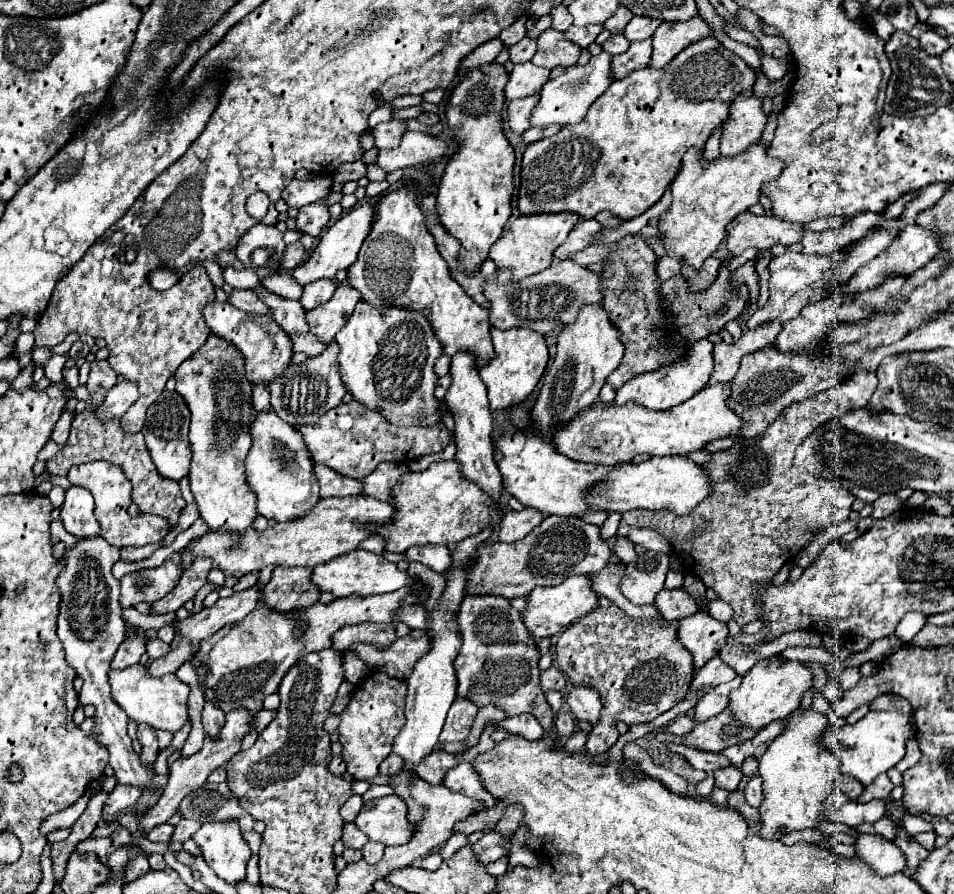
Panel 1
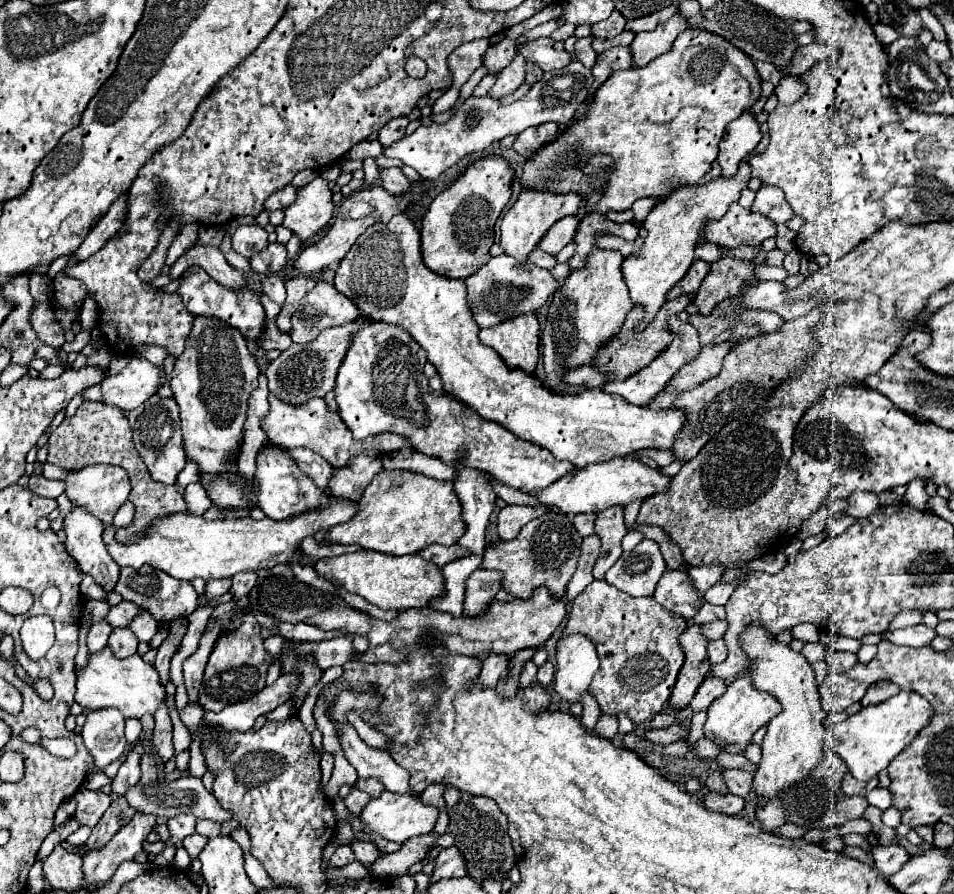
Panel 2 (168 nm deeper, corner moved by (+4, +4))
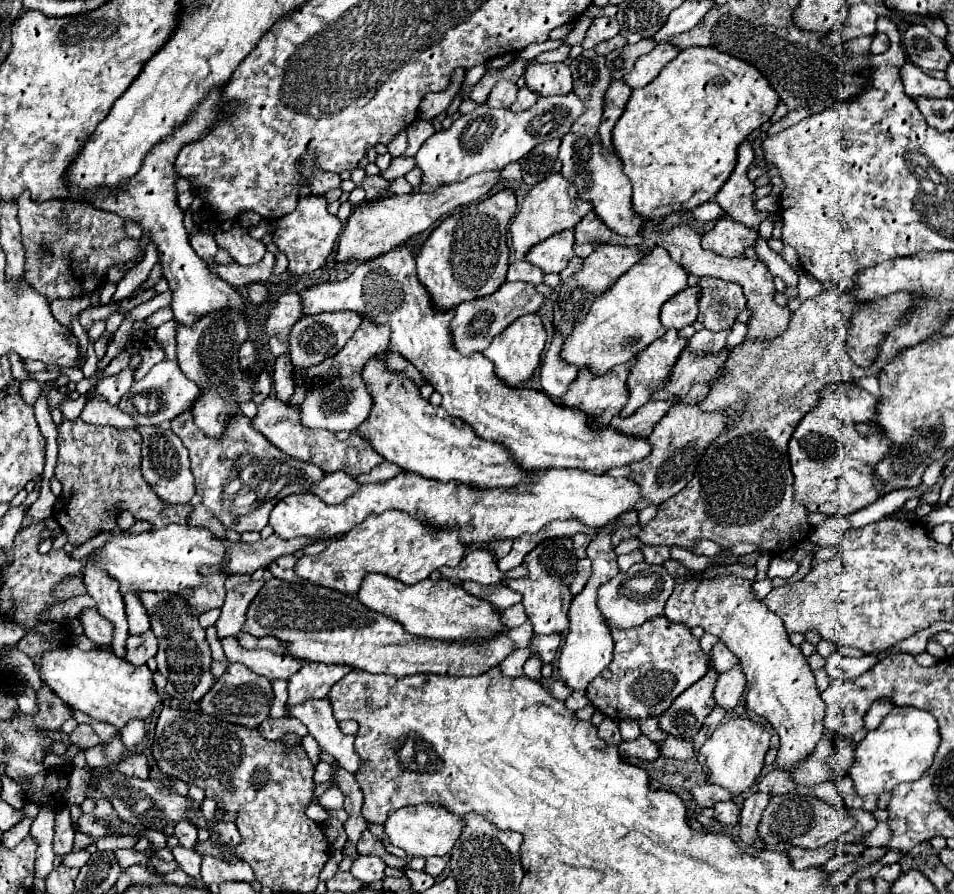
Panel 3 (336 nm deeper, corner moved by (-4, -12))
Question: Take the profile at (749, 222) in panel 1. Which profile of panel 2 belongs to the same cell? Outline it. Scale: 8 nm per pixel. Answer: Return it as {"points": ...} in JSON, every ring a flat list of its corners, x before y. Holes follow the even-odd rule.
{"points":[[737,202,731,204,727,214,721,220,705,226,703,236,709,242,739,248,739,246,759,246,765,238,777,236,777,226,751,210,741,208]]}

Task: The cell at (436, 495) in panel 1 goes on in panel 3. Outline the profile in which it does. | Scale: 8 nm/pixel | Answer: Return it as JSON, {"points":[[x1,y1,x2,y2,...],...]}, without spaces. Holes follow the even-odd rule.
{"points":[[399,510,369,514,347,534,333,538,321,554,299,558,293,570,303,580,343,594,357,594,361,582,371,572,391,576,403,584,417,584,441,566,457,566,461,562,467,548,459,544,457,532,457,528,435,530]]}

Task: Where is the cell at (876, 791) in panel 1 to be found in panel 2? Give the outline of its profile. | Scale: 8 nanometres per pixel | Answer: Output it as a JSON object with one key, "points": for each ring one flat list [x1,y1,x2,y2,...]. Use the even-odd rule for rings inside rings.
{"points":[[847,774,845,778,843,778,843,792,847,794,847,796,865,796,867,794,867,788,873,788,873,786,877,786,877,778,873,778,873,780,869,780,869,782,859,782,859,780,855,780,851,774]]}

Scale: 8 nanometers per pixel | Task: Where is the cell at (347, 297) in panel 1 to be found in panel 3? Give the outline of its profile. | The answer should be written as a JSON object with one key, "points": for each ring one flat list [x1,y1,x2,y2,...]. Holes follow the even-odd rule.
{"points":[[327,312,327,314,305,316,299,322,295,322,289,336,293,366,309,368,309,366,321,364,325,358,335,356,335,352,339,352,345,346,345,342,351,338,351,334,355,332,361,320,363,318,357,312]]}

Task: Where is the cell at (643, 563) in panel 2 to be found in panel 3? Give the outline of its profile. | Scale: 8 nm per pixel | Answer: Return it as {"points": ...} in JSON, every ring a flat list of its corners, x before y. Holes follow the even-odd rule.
{"points":[[647,562,633,564,627,572,619,572,611,580,607,580,603,588,599,588,597,610,601,612,609,628,625,628,625,630,637,628,643,622,663,614,665,602,671,596,673,588,675,588,675,582,671,580,671,576,667,576,667,570,663,566,655,566]]}

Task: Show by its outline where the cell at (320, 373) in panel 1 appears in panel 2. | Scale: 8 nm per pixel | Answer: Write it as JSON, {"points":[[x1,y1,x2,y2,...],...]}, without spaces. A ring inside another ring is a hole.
{"points":[[355,320,351,324,343,324,331,330,321,332,315,342,311,344,293,344,289,350,285,350,279,358,269,362,265,376,269,380,269,392,275,394,281,402,287,404,305,404,311,398,325,398,335,388,335,378,339,364,347,352,349,336,355,332,355,328,361,328,363,320]]}

